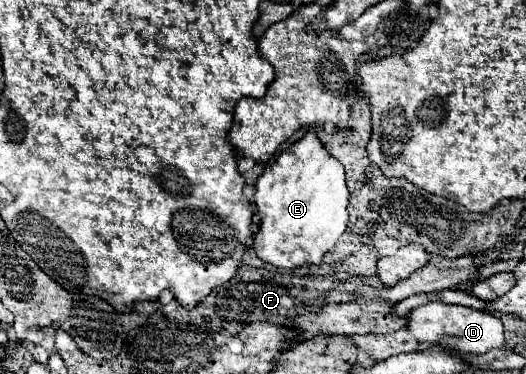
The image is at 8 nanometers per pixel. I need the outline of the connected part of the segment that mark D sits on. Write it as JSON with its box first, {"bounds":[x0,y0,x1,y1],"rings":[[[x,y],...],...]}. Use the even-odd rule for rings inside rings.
{"bounds":[408,302,504,354],"rings":[[[428,302],[424,306],[418,306],[408,314],[408,330],[418,342],[442,342],[444,346],[458,348],[465,354],[484,354],[493,348],[504,348],[504,328],[500,318],[466,306],[440,302]]]}

